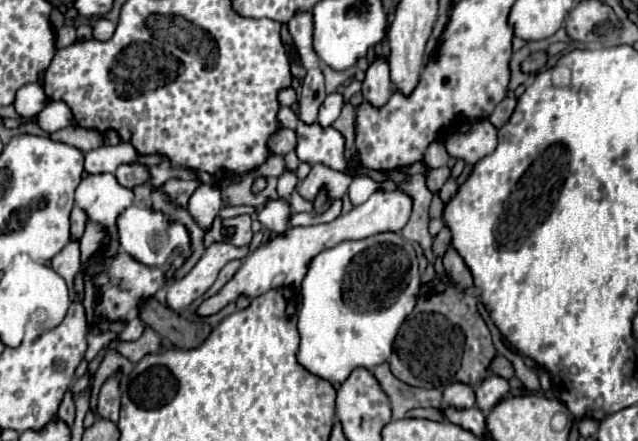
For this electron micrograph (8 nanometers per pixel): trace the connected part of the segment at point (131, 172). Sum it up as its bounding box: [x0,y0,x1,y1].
[116,162,150,188]

